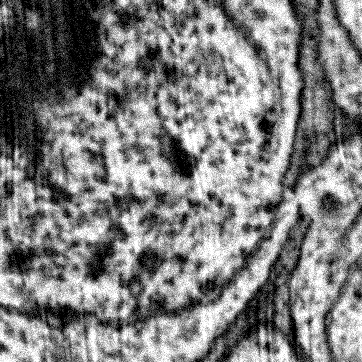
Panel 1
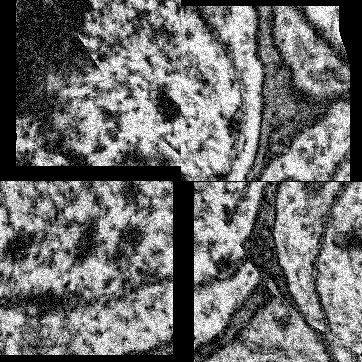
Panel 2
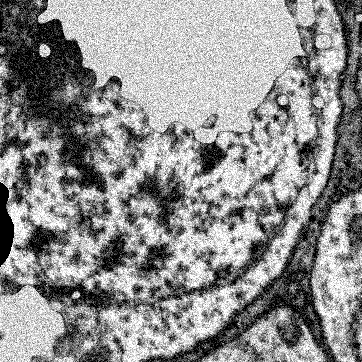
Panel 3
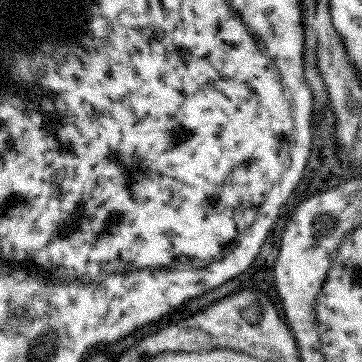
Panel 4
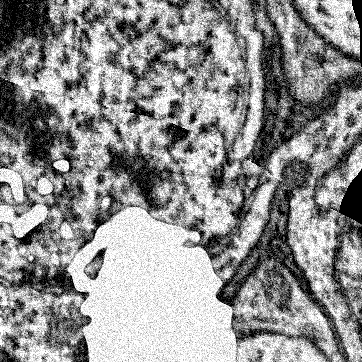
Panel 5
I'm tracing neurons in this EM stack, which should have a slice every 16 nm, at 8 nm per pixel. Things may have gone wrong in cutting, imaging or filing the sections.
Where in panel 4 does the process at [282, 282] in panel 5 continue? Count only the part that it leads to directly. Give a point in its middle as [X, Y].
[245, 320]

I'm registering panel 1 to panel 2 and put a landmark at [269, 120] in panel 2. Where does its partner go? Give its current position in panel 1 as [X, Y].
[304, 129]

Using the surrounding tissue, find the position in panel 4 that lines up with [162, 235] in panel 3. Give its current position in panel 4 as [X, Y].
[124, 201]

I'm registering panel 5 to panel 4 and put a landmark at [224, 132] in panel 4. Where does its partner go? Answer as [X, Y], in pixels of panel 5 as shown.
[179, 110]

